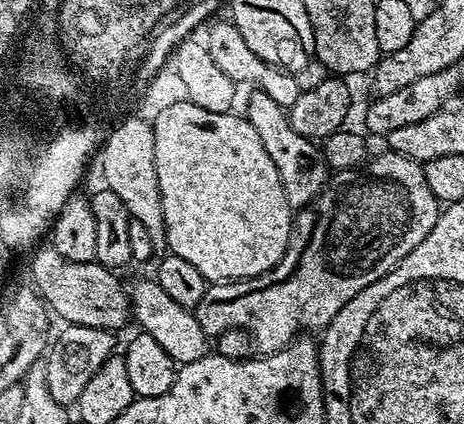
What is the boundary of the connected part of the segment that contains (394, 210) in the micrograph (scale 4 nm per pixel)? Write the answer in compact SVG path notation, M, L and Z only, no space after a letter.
M386 149L383 152L383 155L378 155L375 159L373 156L361 169L339 171L327 182L312 204L310 210L314 211L307 210L302 213L307 213L307 215L302 215L299 219L297 216L296 226L292 231L292 245L287 247L284 257L271 271L265 271L263 275L258 275L254 279L236 279L233 283L210 283L207 286L204 297L200 297L198 304L192 308L196 321L200 321L200 329L204 329L207 337L222 335L225 331L230 331L235 327L238 331L247 331L254 338L255 345L260 349L259 352L281 351L282 348L294 342L295 338L303 333L314 333L310 331L316 330L315 332L317 332L319 329L326 328L332 321L332 317L336 317L336 313L340 313L340 309L344 309L344 305L348 305L348 301L352 301L352 297L356 297L356 293L360 293L360 289L372 285L372 281L388 274L401 259L408 257L408 253L412 253L412 249L416 249L416 245L420 245L420 241L424 241L424 237L428 237L432 225L436 225L438 220L440 204L437 197L432 193L432 189L428 187L428 177L424 177L423 164L418 163L415 159L404 157L398 151Z

